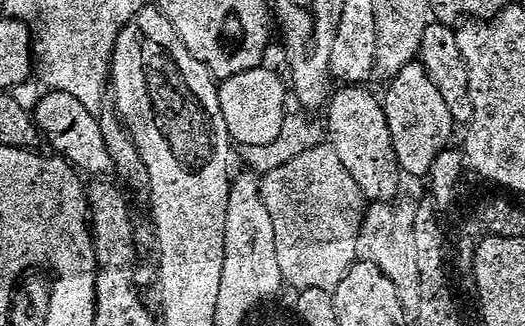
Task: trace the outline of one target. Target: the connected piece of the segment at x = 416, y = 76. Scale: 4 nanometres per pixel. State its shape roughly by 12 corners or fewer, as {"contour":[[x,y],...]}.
{"contour":[[418,61],[381,102],[400,172],[426,176],[455,119]]}

